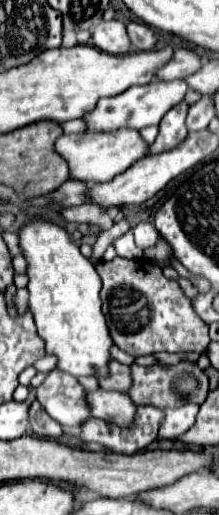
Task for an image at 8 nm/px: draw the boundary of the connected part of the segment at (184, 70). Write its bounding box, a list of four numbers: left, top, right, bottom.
[157,49,201,81]

